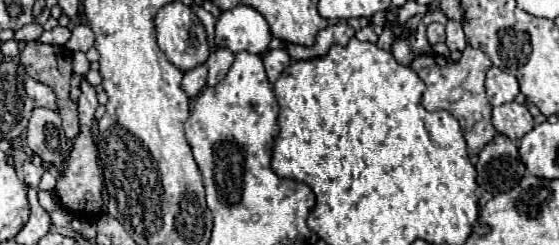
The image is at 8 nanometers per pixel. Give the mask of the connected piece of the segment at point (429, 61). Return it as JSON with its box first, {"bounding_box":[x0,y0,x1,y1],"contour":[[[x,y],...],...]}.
{"bounding_box":[410,47,496,161],"contour":[[[466,47],[462,53],[462,59],[458,63],[452,63],[448,59],[436,57],[436,55],[418,55],[414,57],[414,63],[410,65],[418,77],[426,83],[426,93],[424,93],[424,101],[422,105],[428,111],[436,111],[436,109],[444,109],[448,113],[452,113],[464,133],[464,139],[468,143],[468,155],[474,161],[478,151],[490,143],[490,139],[494,139],[496,129],[492,127],[490,115],[492,115],[492,105],[486,97],[486,89],[484,89],[484,75],[486,69],[490,67],[490,59],[488,55],[484,55],[482,51],[474,49],[474,47]]]}

